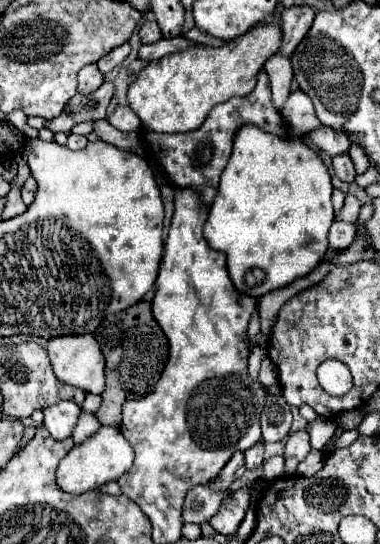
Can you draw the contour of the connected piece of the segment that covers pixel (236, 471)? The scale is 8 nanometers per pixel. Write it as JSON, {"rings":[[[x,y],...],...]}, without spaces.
{"rings":[[[236,452],[236,454],[230,458],[230,462],[224,466],[222,476],[218,476],[218,480],[214,480],[214,484],[208,484],[208,486],[214,488],[214,490],[230,488],[230,484],[232,484],[234,480],[238,480],[244,472],[246,472],[246,466],[244,466],[244,452]]]}

